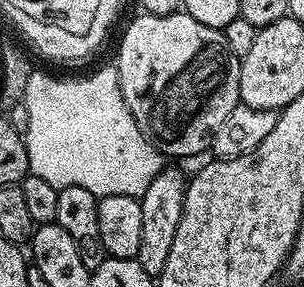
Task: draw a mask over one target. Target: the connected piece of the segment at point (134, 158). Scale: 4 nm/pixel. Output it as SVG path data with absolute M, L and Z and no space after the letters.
M113 65L102 66L87 78L75 82L57 82L50 74L34 72L28 80L23 102L28 108L28 128L24 135L29 158L29 171L42 180L51 180L54 185L88 188L97 199L123 194L141 199L143 192L164 168L163 155L140 132L124 104L120 92L118 72Z

